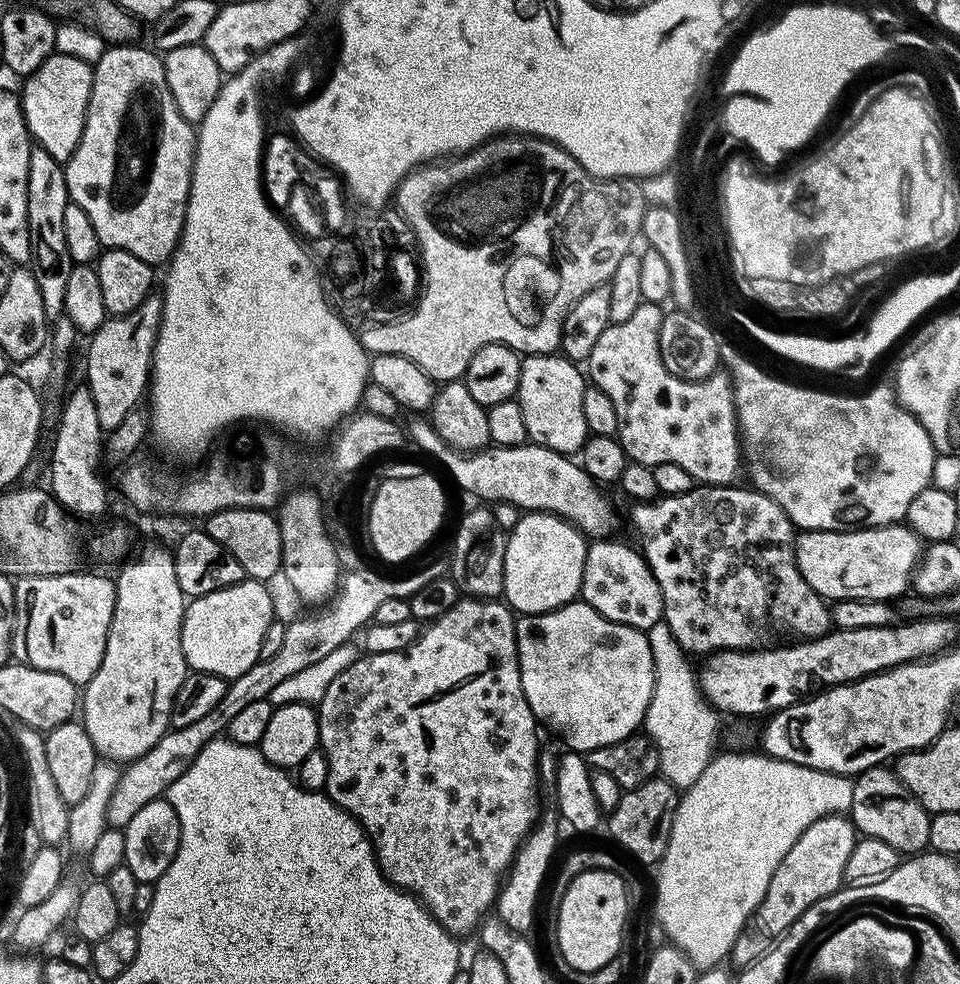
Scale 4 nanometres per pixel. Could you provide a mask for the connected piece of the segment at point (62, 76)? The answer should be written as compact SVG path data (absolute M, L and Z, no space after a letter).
M53 54L23 81L22 103L28 135L44 147L50 158L67 162L82 138L92 93L92 69L93 65L82 58Z

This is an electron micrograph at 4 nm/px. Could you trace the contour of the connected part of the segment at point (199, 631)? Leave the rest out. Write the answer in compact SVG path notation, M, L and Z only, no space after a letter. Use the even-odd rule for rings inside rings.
M245 578L241 584L187 601L180 641L192 672L209 672L231 682L258 663L267 630L274 624L268 587L267 583Z

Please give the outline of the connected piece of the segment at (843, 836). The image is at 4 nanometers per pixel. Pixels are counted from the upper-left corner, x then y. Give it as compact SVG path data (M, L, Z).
M847 815L824 816L805 828L794 846L780 859L770 878L770 886L757 906L755 919L760 919L760 932L764 936L779 938L812 903L838 891L844 884L846 862L858 839L856 825Z

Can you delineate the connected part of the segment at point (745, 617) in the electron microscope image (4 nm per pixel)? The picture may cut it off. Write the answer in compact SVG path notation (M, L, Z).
M693 486L688 492L676 495L665 495L663 498L656 498L651 502L640 502L632 512L632 524L636 527L636 532L640 535L639 547L642 555L648 561L649 568L652 569L654 578L662 590L664 599L664 614L662 620L668 624L673 632L674 638L688 654L700 652L703 648L711 650L739 649L744 650L749 647L752 640L752 619L760 616L764 612L764 607L768 607L768 616L778 624L785 624L788 628L800 628L804 624L808 634L816 634L821 631L830 620L830 612L825 601L819 594L808 585L802 578L802 574L796 565L796 551L794 549L794 525L786 510L778 502L774 502L764 492L758 492L751 486L736 488L737 486Z

